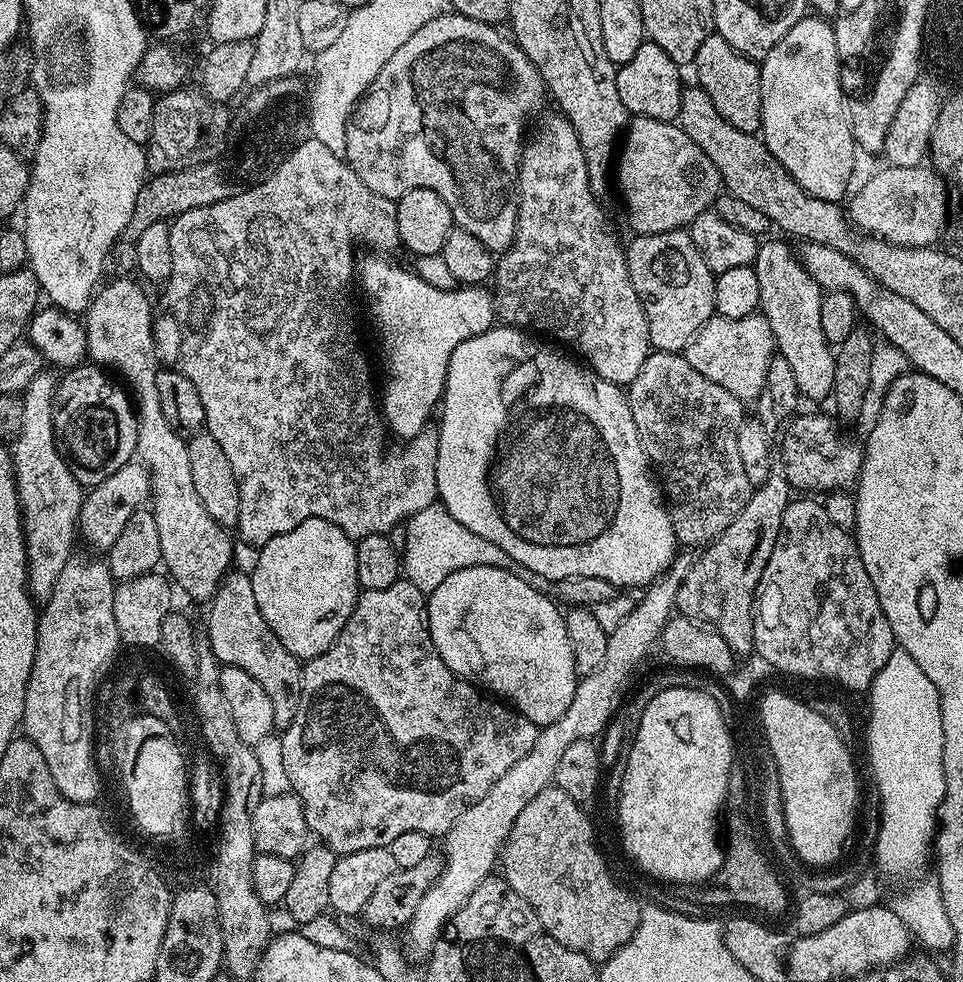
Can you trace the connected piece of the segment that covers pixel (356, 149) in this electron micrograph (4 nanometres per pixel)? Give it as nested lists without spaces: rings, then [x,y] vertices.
[[[445,14],[426,22],[426,26],[422,26],[422,30],[418,30],[418,34],[414,34],[414,38],[406,42],[406,46],[398,46],[392,63],[382,66],[378,78],[368,89],[366,98],[356,105],[346,126],[346,154],[344,155],[354,174],[358,174],[358,178],[362,178],[362,182],[366,182],[366,186],[370,186],[374,194],[382,194],[387,200],[393,202],[400,200],[407,194],[409,188],[434,190],[442,198],[442,202],[450,206],[453,225],[474,234],[474,238],[478,238],[478,242],[482,242],[482,246],[486,246],[493,254],[507,252],[516,233],[518,218],[516,179],[520,169],[522,145],[526,140],[524,127],[528,124],[528,115],[543,100],[546,100],[544,79],[538,74],[538,70],[528,61],[526,54],[516,45],[515,40],[505,33],[504,37],[500,31],[499,27],[483,24],[474,18],[466,18],[459,14]]]

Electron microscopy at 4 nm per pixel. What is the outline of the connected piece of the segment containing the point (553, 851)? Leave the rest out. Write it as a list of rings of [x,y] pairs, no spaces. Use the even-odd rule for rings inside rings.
[[[549,786],[542,794],[534,794],[530,802],[518,814],[514,826],[510,830],[508,840],[502,849],[502,875],[505,882],[514,890],[514,894],[522,894],[526,902],[538,914],[538,922],[562,946],[570,950],[578,950],[586,954],[594,962],[608,960],[638,930],[642,904],[629,889],[624,889],[612,877],[600,848],[596,845],[596,832],[588,821],[585,809],[566,790]]]

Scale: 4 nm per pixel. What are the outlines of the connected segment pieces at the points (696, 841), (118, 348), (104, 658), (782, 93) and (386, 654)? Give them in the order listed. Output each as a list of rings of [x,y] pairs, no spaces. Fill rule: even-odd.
[[[688,686],[663,690],[662,693],[655,695],[654,700],[643,711],[637,734],[632,738],[632,749],[621,779],[620,793],[615,797],[614,803],[616,803],[616,816],[620,819],[620,836],[628,843],[628,856],[636,860],[638,867],[645,868],[644,872],[649,877],[659,878],[658,876],[661,876],[668,884],[696,884],[700,876],[712,878],[717,869],[722,867],[725,845],[716,844],[716,815],[725,811],[720,804],[720,768],[728,768],[728,742],[728,730],[726,730],[726,721],[722,716],[722,711],[718,709],[707,691],[699,692],[698,689],[688,688]]]
[[[112,280],[108,285],[106,284],[93,295],[92,303],[86,309],[88,320],[85,319],[83,325],[88,339],[88,356],[96,359],[100,366],[107,366],[109,369],[117,368],[128,379],[127,387],[134,393],[134,404],[138,409],[136,418],[138,460],[148,468],[152,476],[150,510],[158,522],[160,559],[163,567],[168,567],[167,575],[179,591],[181,588],[192,600],[208,602],[216,595],[220,583],[233,567],[232,540],[228,537],[231,535],[229,529],[214,522],[214,518],[206,514],[206,506],[202,506],[202,498],[198,498],[198,490],[194,490],[194,477],[190,475],[190,454],[185,437],[174,431],[170,422],[166,422],[166,414],[162,414],[162,402],[158,402],[156,340],[152,337],[152,304],[148,301],[147,294],[132,280]]]
[[[74,554],[66,566],[62,566],[62,574],[58,574],[58,582],[54,582],[50,598],[43,601],[36,622],[36,653],[34,666],[30,670],[30,682],[26,686],[22,732],[34,742],[34,746],[38,746],[38,750],[42,750],[42,758],[46,758],[46,766],[50,766],[54,786],[58,786],[58,790],[70,798],[70,802],[79,804],[90,804],[101,799],[100,769],[92,762],[92,744],[88,744],[92,728],[88,728],[87,693],[89,686],[94,686],[97,674],[104,676],[108,672],[116,651],[122,648],[122,629],[118,622],[114,622],[117,585],[103,559],[94,560],[90,556]]]
[[[805,14],[797,24],[790,26],[782,42],[778,42],[760,64],[762,122],[759,135],[764,145],[806,194],[837,202],[849,195],[848,183],[858,155],[846,95],[840,85],[840,67],[842,61],[834,42],[834,27],[825,17],[815,14]]]
[[[406,578],[396,580],[394,586],[386,586],[386,590],[361,591],[354,610],[338,638],[325,652],[307,661],[303,665],[303,670],[304,685],[298,714],[294,714],[294,722],[290,722],[290,726],[283,729],[280,736],[282,766],[286,766],[289,789],[299,798],[300,805],[304,808],[309,833],[315,839],[317,836],[320,839],[317,841],[323,847],[330,848],[341,856],[354,850],[387,848],[390,842],[394,842],[394,838],[399,838],[401,834],[407,834],[410,830],[418,830],[433,838],[443,837],[444,833],[450,830],[450,826],[454,826],[459,816],[471,804],[486,798],[490,786],[494,786],[494,782],[498,782],[498,778],[502,778],[502,774],[506,774],[506,770],[510,770],[510,766],[514,766],[518,758],[530,754],[530,746],[534,746],[537,724],[521,716],[507,703],[489,698],[477,685],[461,680],[450,671],[446,662],[442,662],[428,629],[426,593],[418,590],[418,586],[414,586]]]

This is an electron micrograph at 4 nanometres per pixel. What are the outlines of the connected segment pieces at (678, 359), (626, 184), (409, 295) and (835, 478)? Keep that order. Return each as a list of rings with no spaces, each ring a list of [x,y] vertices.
[[[655,350],[649,351],[646,362],[642,362],[642,370],[638,370],[638,378],[634,378],[632,383],[627,385],[626,395],[630,414],[634,414],[634,426],[638,430],[638,438],[644,444],[644,453],[648,456],[651,467],[658,473],[658,480],[662,485],[663,495],[666,497],[668,517],[671,518],[674,526],[677,545],[711,545],[712,541],[722,534],[722,530],[726,530],[726,526],[730,526],[730,522],[734,522],[734,518],[738,518],[738,514],[742,514],[742,506],[746,506],[746,502],[752,497],[754,486],[750,482],[750,478],[746,478],[746,469],[742,466],[742,458],[738,455],[738,430],[746,419],[745,405],[738,398],[734,398],[734,394],[730,394],[730,390],[722,390],[722,386],[718,386],[718,382],[710,382],[710,378],[702,378],[702,374],[698,374],[698,370],[694,370],[694,366],[690,366],[690,362],[686,362],[683,354]]]
[[[645,116],[629,119],[614,176],[620,179],[631,231],[641,236],[687,229],[698,214],[715,205],[716,197],[722,192],[714,162],[702,154],[702,149],[690,139],[690,134],[681,130],[679,123]]]
[[[368,254],[358,264],[358,288],[368,299],[368,312],[380,331],[380,348],[384,351],[384,396],[382,392],[382,418],[389,433],[401,436],[401,441],[413,440],[429,427],[428,419],[433,419],[444,395],[444,383],[450,366],[450,351],[444,348],[447,340],[461,339],[460,331],[468,320],[468,304],[464,300],[451,300],[444,296],[440,288],[435,288],[428,280],[407,272],[400,264],[391,264],[380,254]]]
[[[808,412],[805,416],[797,414],[788,421],[779,437],[781,440],[780,446],[778,442],[778,464],[788,479],[788,485],[797,493],[843,492],[855,489],[860,479],[864,461],[861,441],[840,436],[839,430],[836,429],[837,421],[829,416],[819,416],[816,412]]]

